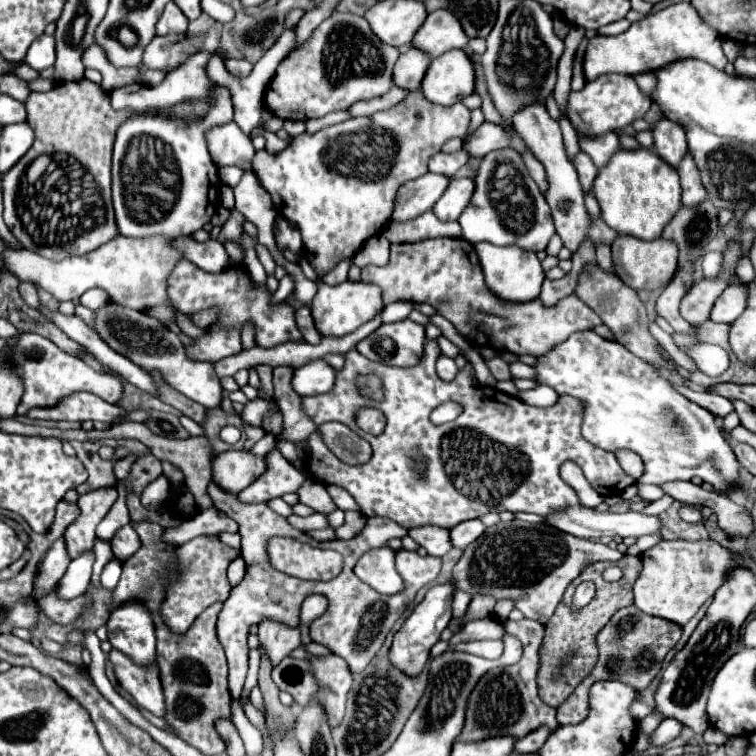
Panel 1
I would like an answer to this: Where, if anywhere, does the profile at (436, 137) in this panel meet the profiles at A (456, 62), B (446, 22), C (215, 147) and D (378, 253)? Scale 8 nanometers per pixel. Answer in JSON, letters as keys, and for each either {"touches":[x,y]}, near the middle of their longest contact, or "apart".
{"A":{"touches":[434,101]},"B":"apart","C":{"touches":[252,159]},"D":{"touches":[364,243]}}

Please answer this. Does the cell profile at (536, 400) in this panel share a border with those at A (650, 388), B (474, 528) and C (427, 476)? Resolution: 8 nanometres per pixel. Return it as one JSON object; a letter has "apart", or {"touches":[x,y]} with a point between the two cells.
{"A":{"touches":[550,388]},"B":"apart","C":{"touches":[535,406]}}

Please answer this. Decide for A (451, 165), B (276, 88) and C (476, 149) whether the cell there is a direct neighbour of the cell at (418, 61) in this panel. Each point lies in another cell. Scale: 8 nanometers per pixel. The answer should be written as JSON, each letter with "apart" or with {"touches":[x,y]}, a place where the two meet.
{"A":"apart","B":{"touches":[392,70]},"C":"apart"}

